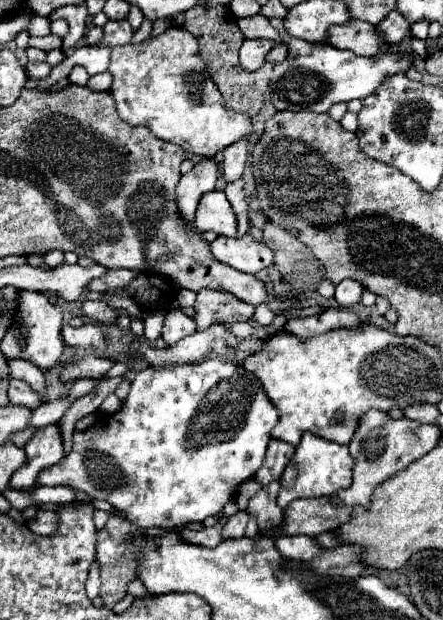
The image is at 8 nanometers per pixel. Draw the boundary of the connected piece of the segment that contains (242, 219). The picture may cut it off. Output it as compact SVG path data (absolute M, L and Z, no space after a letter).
M238 179L238 181L234 181L234 183L228 183L226 189L224 189L224 193L226 193L226 197L228 197L228 201L230 201L230 205L232 205L236 217L238 217L238 235L236 235L236 237L244 237L246 231L250 229L248 203L246 203L246 197L244 197L242 187L244 187L244 181Z

